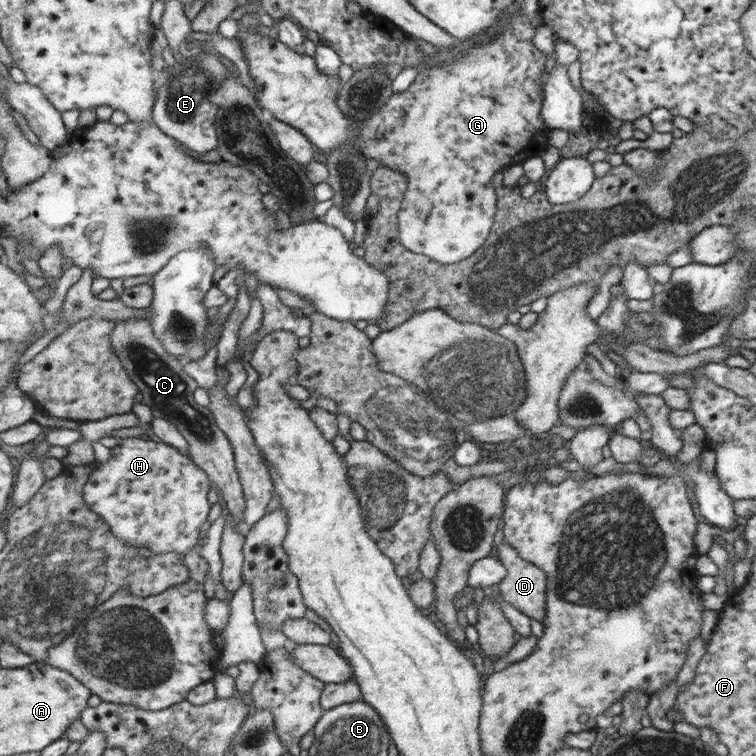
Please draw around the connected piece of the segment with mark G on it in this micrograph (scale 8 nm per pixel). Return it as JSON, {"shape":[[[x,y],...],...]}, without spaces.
{"shape":[[[521,9],[507,14],[505,20],[507,22],[503,24],[501,32],[493,40],[489,40],[485,44],[479,44],[479,46],[474,45],[473,48],[467,48],[457,58],[443,58],[441,56],[437,60],[426,59],[425,64],[427,66],[421,64],[417,68],[418,73],[413,82],[408,86],[408,89],[403,92],[391,93],[389,98],[384,102],[385,104],[377,109],[373,113],[373,116],[369,116],[363,122],[355,122],[355,120],[345,118],[345,114],[339,110],[338,106],[335,106],[337,84],[339,84],[337,76],[323,74],[322,71],[315,68],[315,64],[311,64],[309,56],[299,56],[301,51],[293,51],[287,45],[283,45],[283,42],[279,41],[278,38],[260,36],[253,28],[245,31],[239,30],[237,38],[243,49],[244,57],[247,60],[249,76],[253,78],[256,97],[262,109],[269,111],[275,119],[300,130],[311,141],[311,144],[316,146],[323,154],[327,154],[329,150],[335,150],[336,148],[352,146],[352,148],[358,148],[358,152],[366,158],[374,158],[380,165],[397,172],[402,172],[406,178],[406,192],[403,197],[402,208],[398,212],[398,229],[399,238],[403,246],[406,246],[407,250],[411,250],[411,253],[423,254],[425,257],[431,258],[431,260],[439,264],[450,265],[471,257],[471,254],[474,254],[481,248],[483,242],[486,242],[485,238],[488,237],[487,234],[491,230],[493,214],[495,214],[496,192],[493,192],[494,186],[491,186],[491,176],[495,176],[500,168],[503,169],[513,164],[520,164],[529,157],[539,157],[542,154],[543,148],[545,148],[545,142],[547,142],[547,138],[545,138],[547,132],[545,132],[545,125],[543,125],[543,119],[541,118],[544,86],[541,86],[539,81],[541,74],[543,74],[543,64],[545,64],[547,57],[543,52],[535,48],[533,39],[536,30],[523,15]]]}

